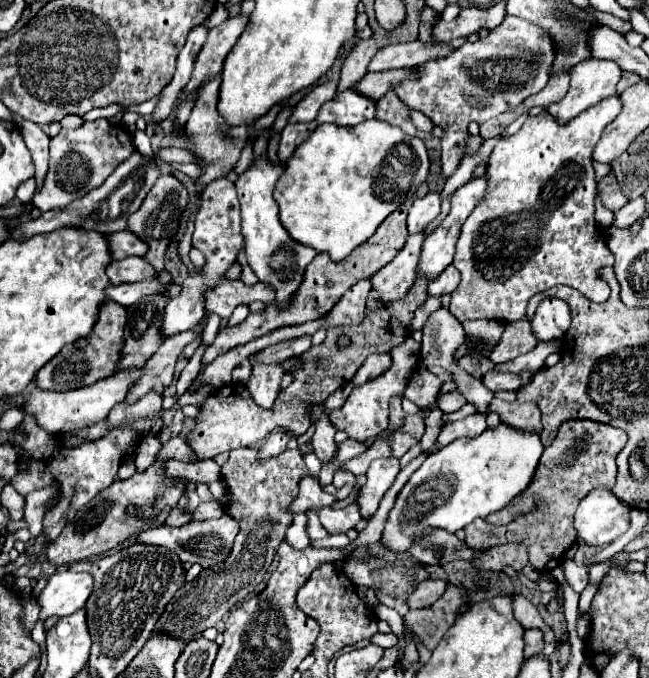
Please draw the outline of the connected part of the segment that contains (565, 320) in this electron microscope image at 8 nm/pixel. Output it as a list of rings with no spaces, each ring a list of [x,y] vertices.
[[[560,298],[542,300],[532,320],[532,328],[540,340],[562,340],[570,324],[570,306]]]

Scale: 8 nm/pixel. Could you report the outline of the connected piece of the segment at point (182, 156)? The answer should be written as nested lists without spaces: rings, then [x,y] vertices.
[[[175,147],[160,150],[158,156],[166,162],[198,163],[198,160],[190,152]]]

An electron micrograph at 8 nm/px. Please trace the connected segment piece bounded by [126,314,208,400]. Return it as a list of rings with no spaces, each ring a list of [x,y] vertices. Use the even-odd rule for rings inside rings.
[[[208,314],[204,316],[202,324],[192,328],[192,330],[186,330],[186,332],[178,332],[176,336],[170,336],[160,348],[158,352],[148,358],[146,362],[146,370],[144,370],[144,376],[140,378],[140,384],[136,384],[136,388],[132,388],[132,392],[128,392],[128,398],[126,400],[136,400],[136,396],[156,388],[158,392],[162,392],[170,382],[172,382],[172,374],[174,374],[174,364],[182,352],[182,348],[186,344],[190,344],[192,340],[200,338],[202,330],[206,328],[206,322],[208,322]]]

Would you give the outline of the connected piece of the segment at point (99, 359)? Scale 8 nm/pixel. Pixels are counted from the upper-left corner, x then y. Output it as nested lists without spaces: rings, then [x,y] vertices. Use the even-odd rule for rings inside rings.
[[[106,300],[106,304],[100,308],[100,318],[96,322],[96,328],[92,330],[92,336],[88,336],[88,340],[78,340],[76,344],[66,344],[60,350],[60,354],[56,354],[36,374],[36,386],[42,390],[64,392],[64,390],[82,388],[84,384],[94,384],[96,380],[112,376],[122,358],[124,324],[126,324],[126,308],[120,306],[118,302]]]

